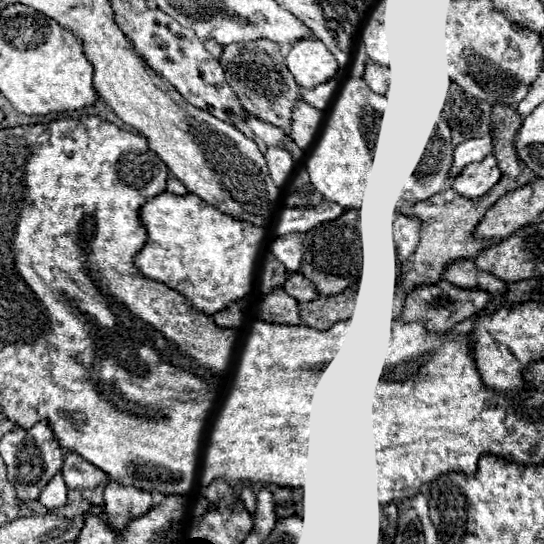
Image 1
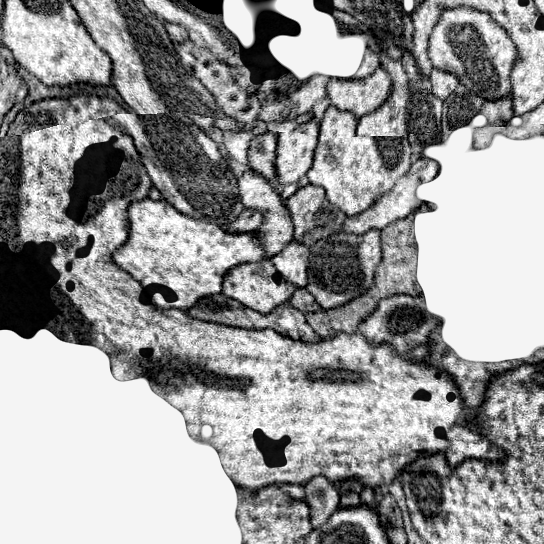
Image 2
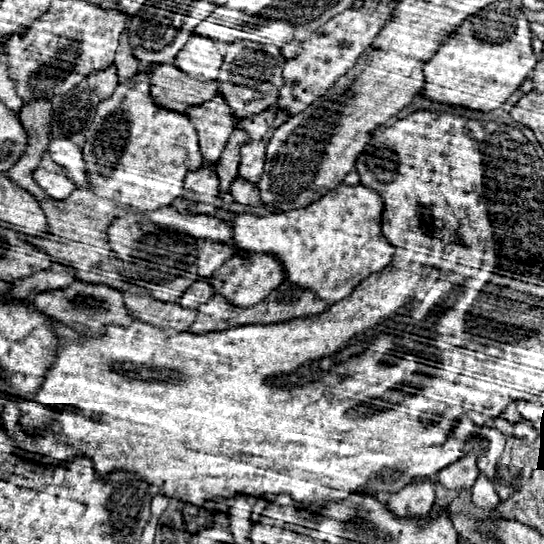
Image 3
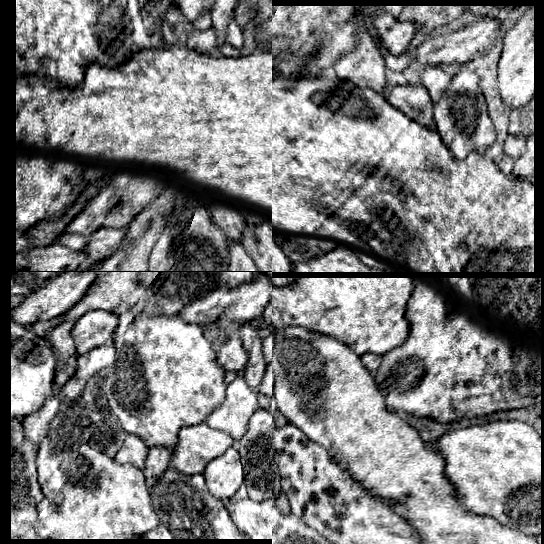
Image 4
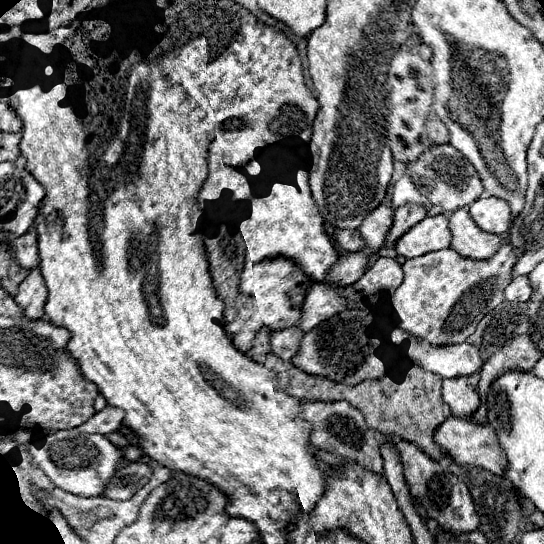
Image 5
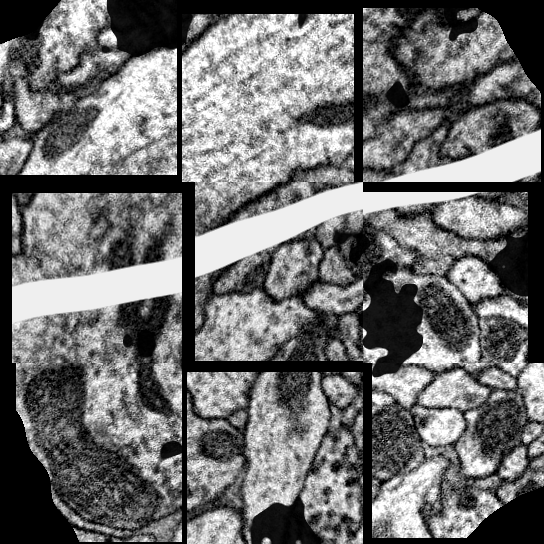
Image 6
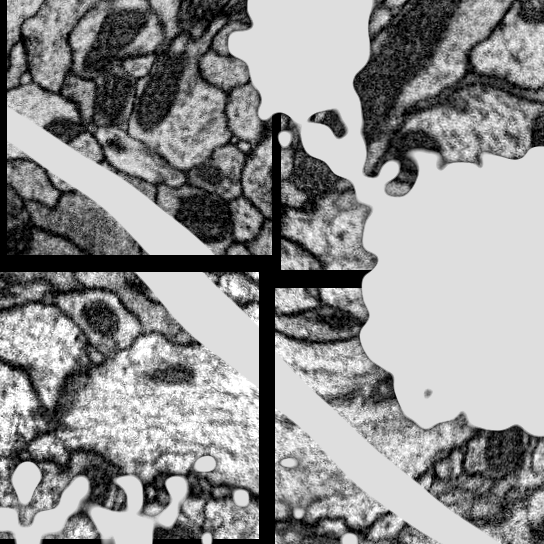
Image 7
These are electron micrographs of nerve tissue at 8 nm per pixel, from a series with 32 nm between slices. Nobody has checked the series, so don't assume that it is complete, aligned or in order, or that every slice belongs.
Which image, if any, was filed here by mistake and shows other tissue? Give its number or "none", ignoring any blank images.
none

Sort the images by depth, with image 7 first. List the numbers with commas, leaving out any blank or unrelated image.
7, 2, 5, 3, 1, 4, 6

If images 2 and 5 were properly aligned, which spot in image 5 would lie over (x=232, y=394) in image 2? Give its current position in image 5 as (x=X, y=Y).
(x=146, y=314)

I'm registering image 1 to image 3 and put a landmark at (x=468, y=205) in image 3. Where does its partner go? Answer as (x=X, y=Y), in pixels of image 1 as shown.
(x=41, y=206)

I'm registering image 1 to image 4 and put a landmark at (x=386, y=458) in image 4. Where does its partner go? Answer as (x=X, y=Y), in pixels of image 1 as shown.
(x=132, y=88)

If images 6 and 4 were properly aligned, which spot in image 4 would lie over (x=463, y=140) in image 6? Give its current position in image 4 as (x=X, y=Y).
(x=59, y=262)

